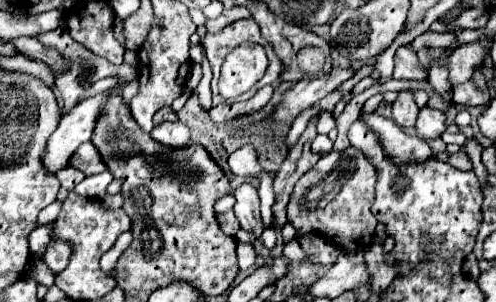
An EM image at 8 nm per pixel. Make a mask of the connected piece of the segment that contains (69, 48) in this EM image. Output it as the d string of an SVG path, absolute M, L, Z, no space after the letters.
M57 28L55 34L43 34L43 38L39 38L39 40L41 40L43 44L47 44L47 46L57 48L59 54L71 62L71 68L69 68L65 74L61 74L61 76L57 78L57 82L55 82L57 90L61 92L61 96L63 96L63 100L65 100L63 112L69 112L69 110L77 104L77 98L83 96L83 94L91 88L91 84L95 84L95 82L101 80L101 78L115 76L115 78L119 78L119 82L131 82L131 80L137 78L137 68L135 68L135 66L129 66L129 64L125 64L125 62L123 62L121 66L115 66L115 64L107 62L105 58L95 58L93 54L87 54L87 50L83 50L83 46L79 46L79 42L75 42L75 40L69 36L67 30L59 30L59 28Z

